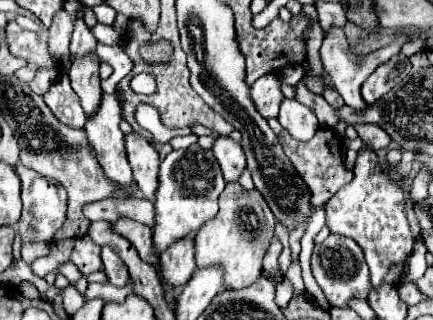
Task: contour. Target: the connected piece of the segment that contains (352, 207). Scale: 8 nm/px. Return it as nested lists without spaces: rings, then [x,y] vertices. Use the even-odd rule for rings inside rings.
[[[364,143],[356,157],[354,179],[326,203],[326,225],[330,233],[350,237],[362,247],[366,263],[370,267],[374,289],[380,287],[382,283],[396,287],[402,281],[406,261],[414,249],[416,239],[410,231],[404,211],[408,201],[408,191],[402,181],[406,181],[406,175],[394,179],[392,171],[384,169],[378,163],[376,151],[370,149],[368,143]]]

